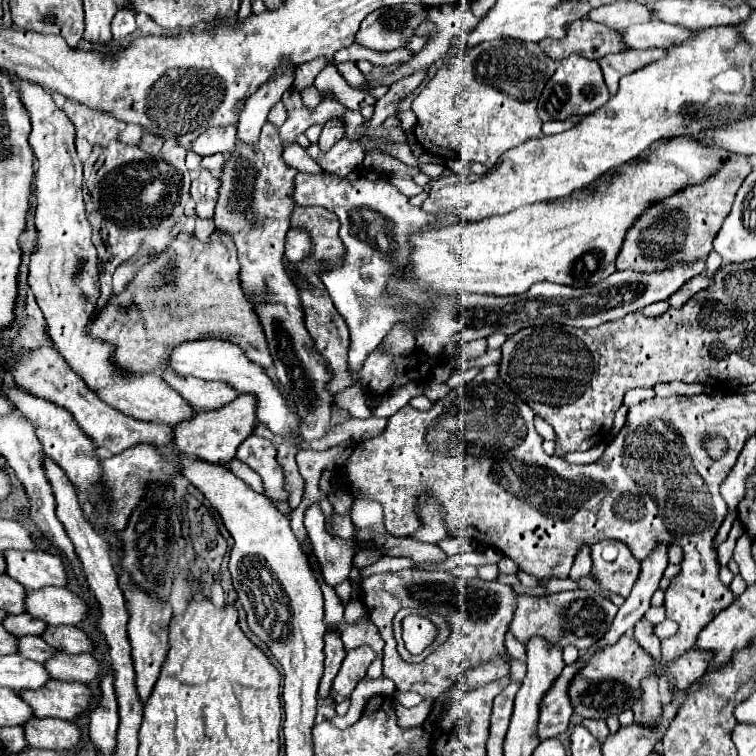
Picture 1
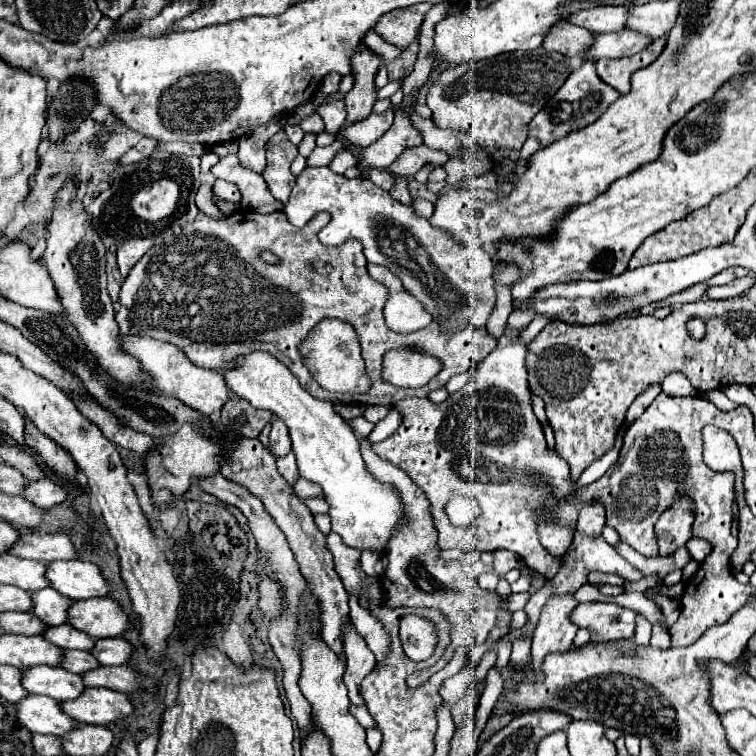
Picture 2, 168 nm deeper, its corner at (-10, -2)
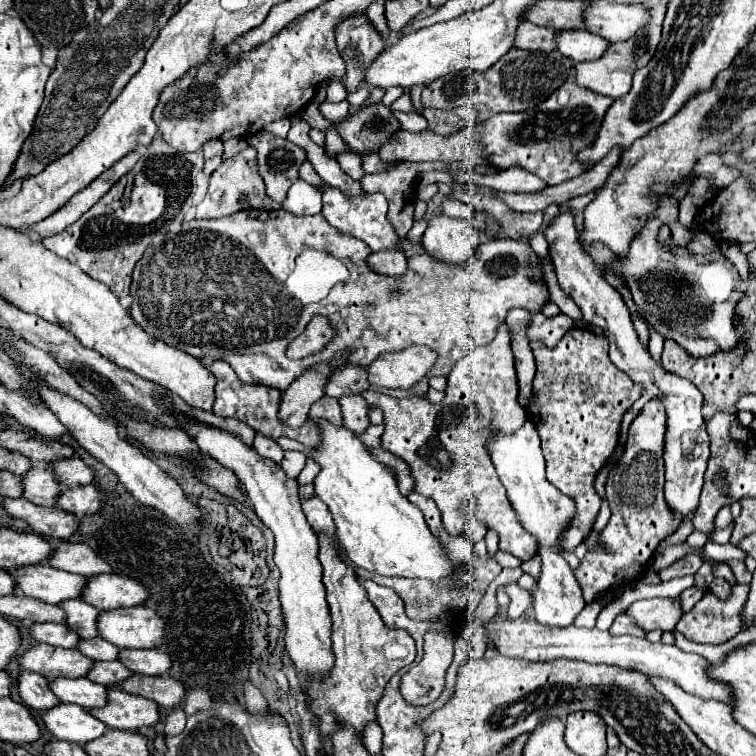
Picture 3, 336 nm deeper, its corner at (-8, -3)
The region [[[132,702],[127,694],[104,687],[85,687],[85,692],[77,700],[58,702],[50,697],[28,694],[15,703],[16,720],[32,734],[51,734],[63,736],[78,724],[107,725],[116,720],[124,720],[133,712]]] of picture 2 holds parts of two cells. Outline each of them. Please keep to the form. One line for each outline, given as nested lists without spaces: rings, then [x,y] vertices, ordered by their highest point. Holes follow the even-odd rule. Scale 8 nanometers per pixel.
[[[85,687],[77,700],[59,702],[60,710],[78,724],[107,725],[133,712],[127,694],[104,687]]]
[[[28,694],[15,703],[16,720],[32,734],[63,736],[78,723],[60,710],[58,701],[37,694]]]

